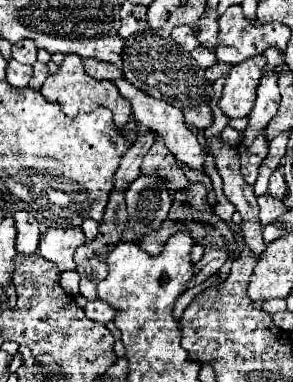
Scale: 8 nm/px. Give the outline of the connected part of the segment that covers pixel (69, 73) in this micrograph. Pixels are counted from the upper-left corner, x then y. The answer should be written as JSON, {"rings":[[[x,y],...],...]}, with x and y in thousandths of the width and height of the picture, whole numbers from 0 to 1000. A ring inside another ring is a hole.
{"rings":[[[229,141],[222,147],[222,157],[201,168],[195,188],[160,199],[160,209],[147,215],[140,246],[167,267],[201,267],[208,288],[242,309],[259,306],[270,296],[304,296],[345,275],[386,293],[392,330],[420,335],[440,314],[440,298],[447,298],[447,272],[406,246],[392,220],[386,215],[338,215],[338,209],[297,199],[290,183],[283,183],[283,157],[263,141]]]}

